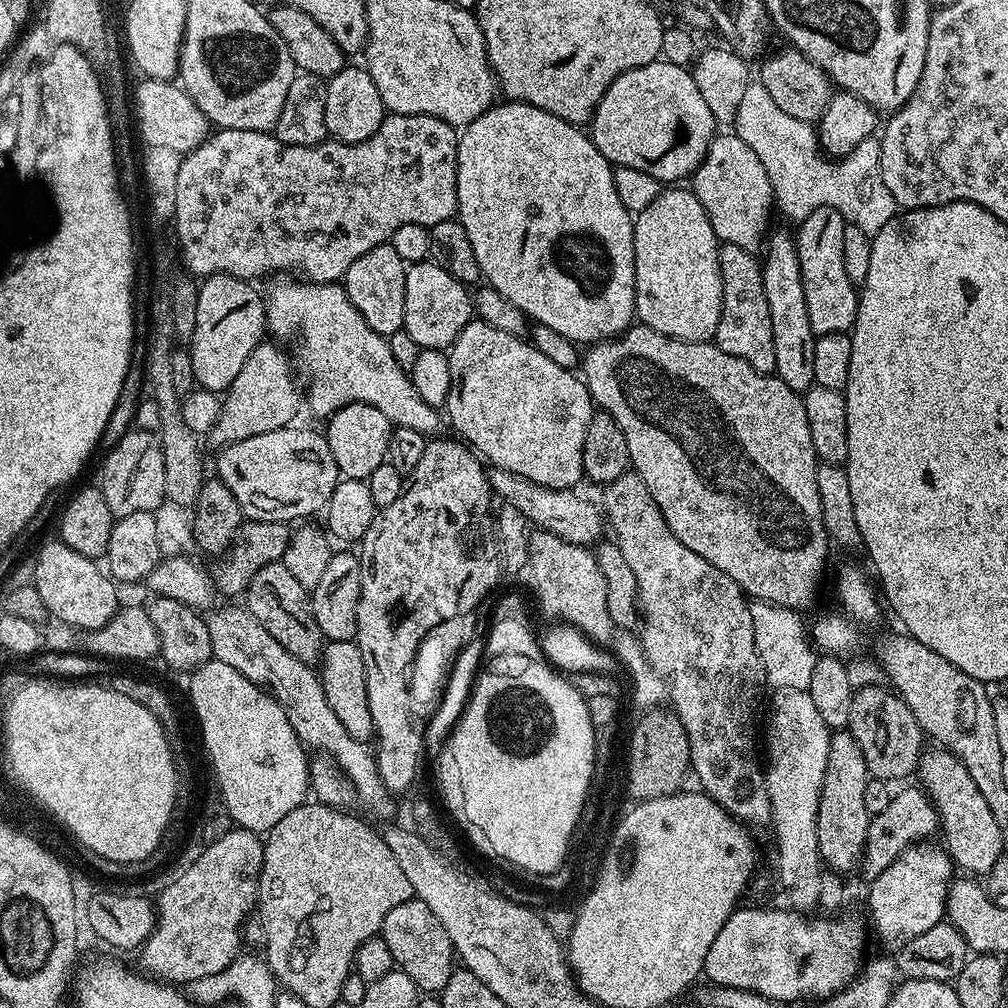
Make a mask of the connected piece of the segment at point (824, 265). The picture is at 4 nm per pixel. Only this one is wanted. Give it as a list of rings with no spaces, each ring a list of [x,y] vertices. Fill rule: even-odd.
[[[819,208],[805,220],[799,221],[794,239],[798,250],[798,266],[802,272],[802,290],[806,294],[806,314],[815,336],[848,332],[856,322],[858,310],[857,285],[846,278],[842,263],[842,234],[846,221],[838,210]]]

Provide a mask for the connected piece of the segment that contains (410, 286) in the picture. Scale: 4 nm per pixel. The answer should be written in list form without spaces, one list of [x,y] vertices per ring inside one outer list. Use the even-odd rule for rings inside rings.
[[[425,262],[413,264],[406,274],[406,314],[403,331],[418,342],[422,348],[447,350],[462,334],[469,320],[474,316],[474,300],[469,289],[458,278],[446,274],[442,266]]]

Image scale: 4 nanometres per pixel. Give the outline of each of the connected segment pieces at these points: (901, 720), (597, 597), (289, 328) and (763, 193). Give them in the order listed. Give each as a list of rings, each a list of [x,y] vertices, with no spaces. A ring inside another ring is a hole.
[[[857,687],[853,691],[847,731],[851,732],[854,742],[858,742],[862,749],[869,777],[893,782],[917,771],[926,737],[904,699],[895,691],[884,688]]]
[[[536,530],[528,537],[528,567],[526,576],[532,579],[536,600],[549,616],[549,621],[563,622],[584,633],[593,644],[607,645],[614,627],[610,610],[606,608],[606,578],[598,570],[591,547],[571,544],[558,534]]]
[[[276,278],[272,282],[268,292],[266,288],[264,301],[266,328],[271,335],[273,332],[277,336],[273,336],[277,341],[292,340],[290,352],[295,367],[301,377],[304,375],[308,379],[306,408],[316,416],[327,418],[342,410],[342,406],[369,404],[374,406],[374,410],[382,410],[382,414],[386,414],[388,421],[397,428],[413,428],[426,438],[435,437],[439,433],[436,431],[440,428],[440,420],[442,424],[441,413],[422,402],[418,390],[414,390],[411,375],[404,372],[398,362],[394,362],[394,354],[390,354],[387,339],[366,326],[362,314],[358,314],[343,286],[339,283],[313,284],[303,278]]]
[[[717,134],[713,136],[706,158],[690,177],[690,191],[702,202],[702,210],[706,210],[706,218],[710,218],[710,226],[714,226],[716,239],[734,246],[742,246],[742,250],[753,254],[759,253],[765,247],[766,237],[769,235],[768,223],[774,216],[774,201],[772,199],[772,183],[766,174],[766,166],[758,162],[758,154],[742,142],[734,134]]]

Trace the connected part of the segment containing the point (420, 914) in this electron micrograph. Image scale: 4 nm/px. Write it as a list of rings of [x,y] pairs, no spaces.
[[[413,898],[394,906],[382,922],[379,935],[383,936],[386,946],[390,946],[393,965],[405,972],[424,994],[439,994],[450,982],[458,957],[449,934],[439,922],[437,915],[430,910],[425,901]]]

